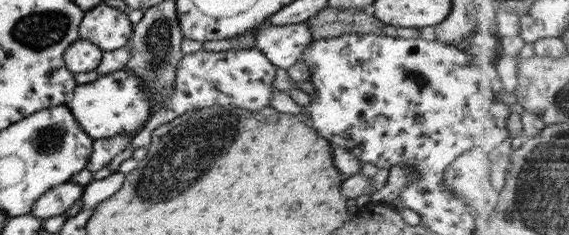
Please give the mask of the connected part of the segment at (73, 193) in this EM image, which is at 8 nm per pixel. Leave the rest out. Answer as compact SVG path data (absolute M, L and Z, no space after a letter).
M71 181L56 185L46 191L32 205L30 213L38 219L63 214L82 194L83 187Z

